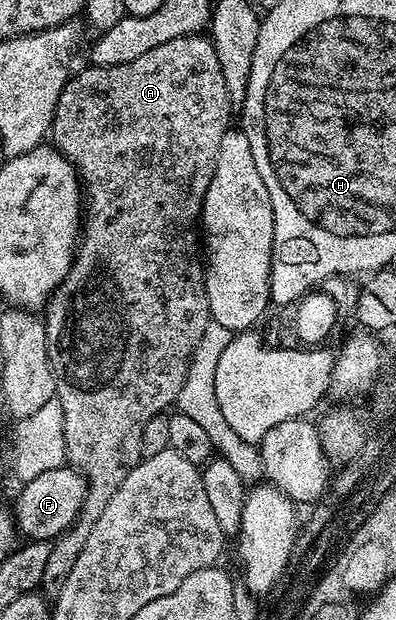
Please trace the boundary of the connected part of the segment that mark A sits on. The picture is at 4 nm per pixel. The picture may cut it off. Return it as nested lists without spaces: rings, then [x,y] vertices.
[[[202,33],[184,35],[180,39],[168,39],[168,43],[152,47],[152,51],[132,59],[132,63],[90,65],[85,68],[79,73],[77,70],[66,82],[64,91],[60,91],[60,99],[56,103],[54,121],[50,125],[49,132],[54,148],[60,150],[78,170],[78,180],[84,194],[84,216],[80,222],[76,252],[71,260],[68,275],[64,275],[62,284],[55,293],[50,294],[50,300],[44,306],[44,314],[46,313],[44,324],[48,359],[54,376],[54,391],[60,407],[64,407],[66,459],[86,481],[84,503],[76,519],[59,537],[54,538],[48,551],[48,563],[44,563],[40,589],[50,599],[56,599],[60,591],[64,591],[68,575],[72,575],[72,567],[76,559],[80,559],[80,551],[84,551],[84,543],[88,543],[88,535],[92,535],[92,527],[96,527],[96,519],[100,519],[104,507],[108,507],[120,483],[128,479],[128,475],[142,460],[142,440],[144,427],[148,427],[148,419],[163,416],[177,402],[180,387],[184,387],[184,379],[188,375],[190,357],[196,351],[196,343],[200,343],[204,331],[212,324],[206,294],[206,274],[203,262],[200,260],[200,237],[196,232],[196,226],[202,216],[202,200],[208,191],[208,183],[212,183],[216,155],[220,155],[220,139],[224,139],[224,135],[232,128],[230,121],[232,106],[228,87],[224,87],[224,71],[220,71],[220,59],[216,55],[213,41]]]

